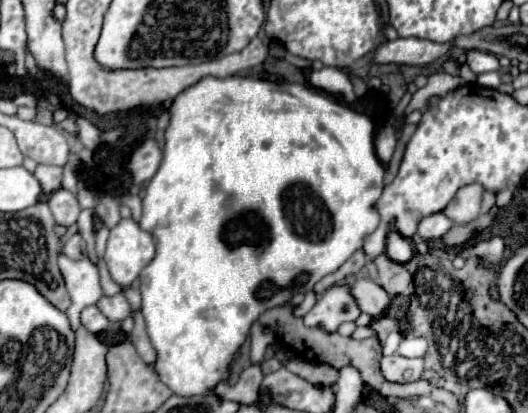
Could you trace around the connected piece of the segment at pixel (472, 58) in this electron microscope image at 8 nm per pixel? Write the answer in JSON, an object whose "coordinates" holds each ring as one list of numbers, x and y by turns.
{"coordinates":[[472,50,468,52,468,64,472,68,474,74,482,74,482,72,492,72,492,70,500,70,498,58,490,52,480,52,480,50]]}

